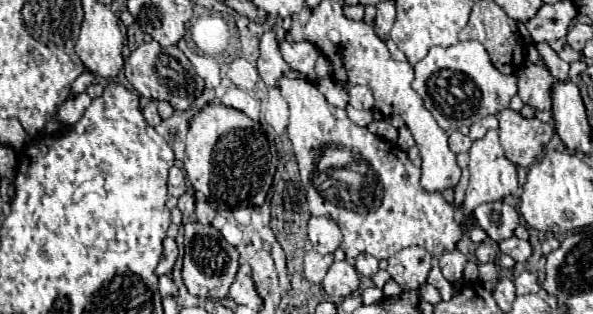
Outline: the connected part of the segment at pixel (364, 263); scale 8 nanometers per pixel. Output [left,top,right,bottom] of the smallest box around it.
[355,253,379,277]

